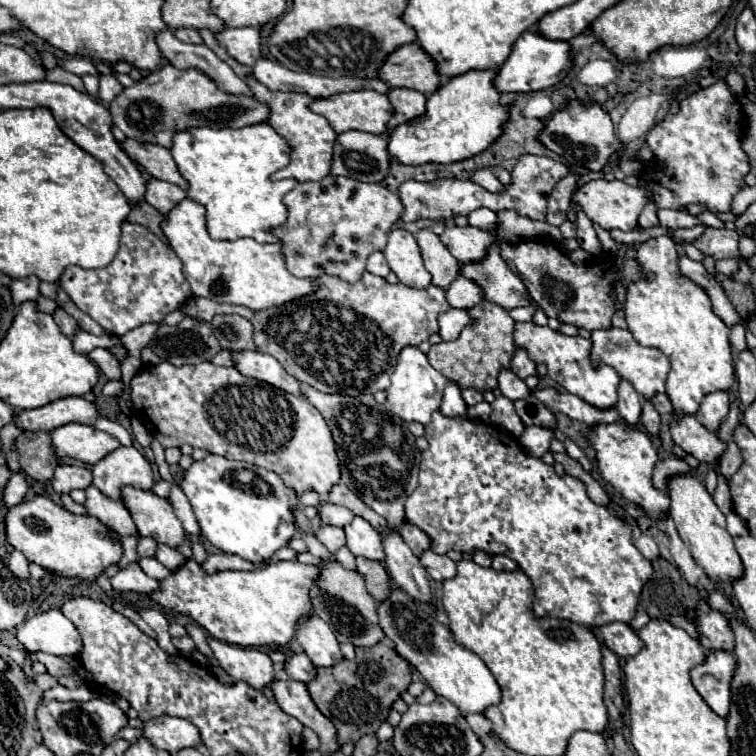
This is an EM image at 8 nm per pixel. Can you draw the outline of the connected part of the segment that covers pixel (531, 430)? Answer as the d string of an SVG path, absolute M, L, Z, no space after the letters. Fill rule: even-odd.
M526 426L524 434L520 436L520 446L524 448L524 452L528 452L530 456L540 458L544 452L550 450L550 440L554 438L554 434L546 428L540 426Z

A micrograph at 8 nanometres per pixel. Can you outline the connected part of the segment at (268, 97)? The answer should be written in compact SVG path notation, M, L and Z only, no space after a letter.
M200 30L200 36L204 38L204 44L208 48L214 50L214 54L224 60L234 72L236 76L240 76L250 88L252 88L252 94L266 102L272 110L270 114L270 120L268 124L278 132L282 134L290 146L292 146L292 160L286 168L278 170L272 180L282 180L282 178L294 178L298 182L308 182L308 180L322 180L324 176L330 174L330 166L332 166L332 152L334 152L334 142L336 142L336 132L332 130L332 126L328 124L328 120L320 114L314 114L310 110L310 104L316 100L308 94L298 94L298 92L272 92L268 90L264 84L260 84L254 76L252 76L252 68L250 66L244 66L244 64L238 64L236 60L232 60L232 56L228 56L228 52L224 52L224 48L220 48L220 44L216 44L216 36L210 32L210 30Z

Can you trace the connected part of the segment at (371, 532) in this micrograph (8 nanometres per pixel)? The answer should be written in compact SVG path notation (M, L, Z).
M356 516L348 526L344 526L344 532L346 532L346 546L354 556L384 560L382 536L364 518Z

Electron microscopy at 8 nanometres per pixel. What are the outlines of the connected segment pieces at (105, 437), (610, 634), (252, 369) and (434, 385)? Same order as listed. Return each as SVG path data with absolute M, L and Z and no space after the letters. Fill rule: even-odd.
M72 422L52 430L52 448L56 450L58 458L72 458L90 466L120 446L122 444L114 436L100 432L88 424Z
M612 622L602 626L596 636L610 648L614 650L620 658L626 656L636 656L644 648L644 642L638 638L638 634L624 622Z
M232 352L234 354L234 360L236 360L236 368L246 374L246 376L252 376L260 382L266 382L266 384L272 384L288 394L294 394L294 396L302 396L300 392L300 382L288 374L284 370L284 366L274 358L274 356L268 356L268 354L262 354L262 352Z
M406 346L396 362L396 368L390 376L392 384L388 386L388 406L392 412L396 412L404 422L420 422L428 424L432 418L432 412L436 412L442 404L442 392L448 384L448 378L442 376L438 370L434 370L426 358L426 354L420 348Z

